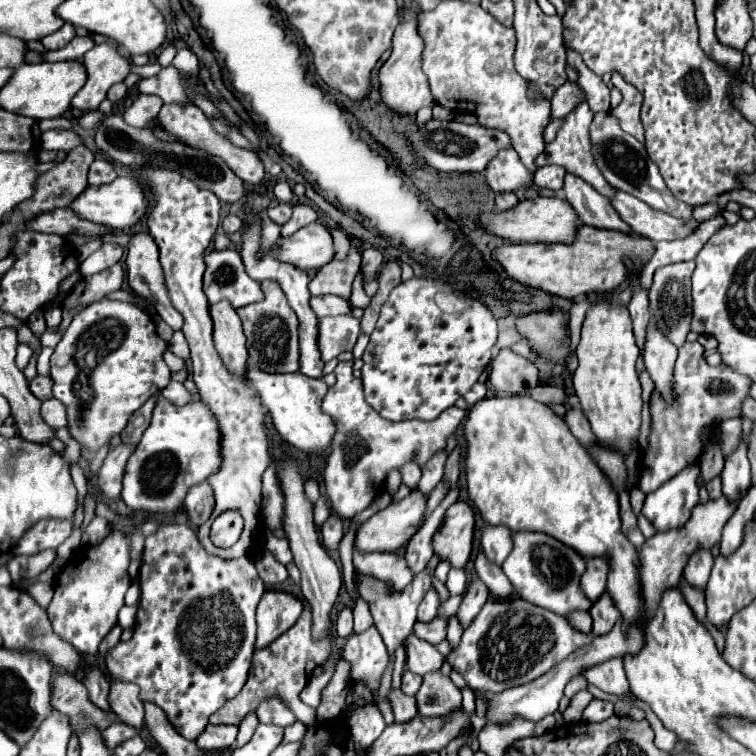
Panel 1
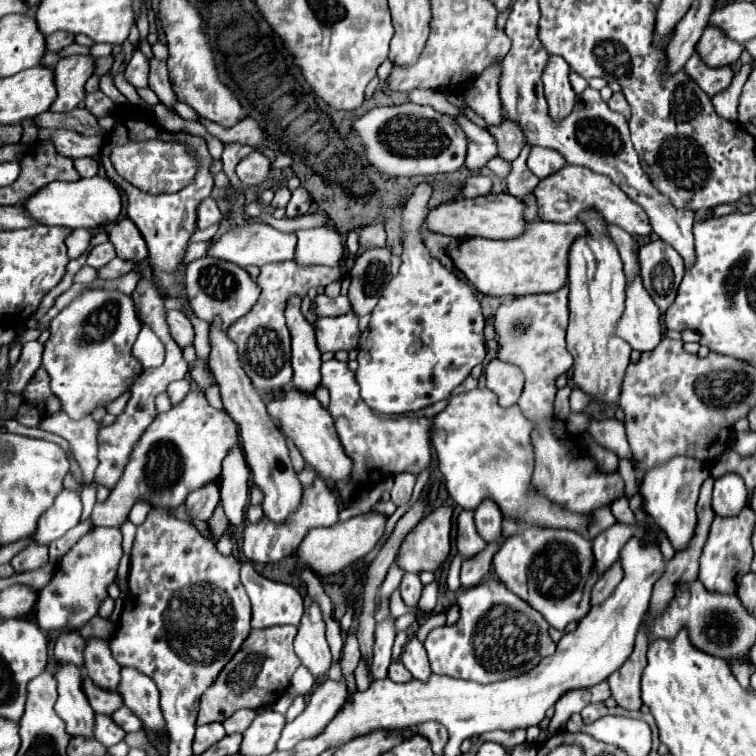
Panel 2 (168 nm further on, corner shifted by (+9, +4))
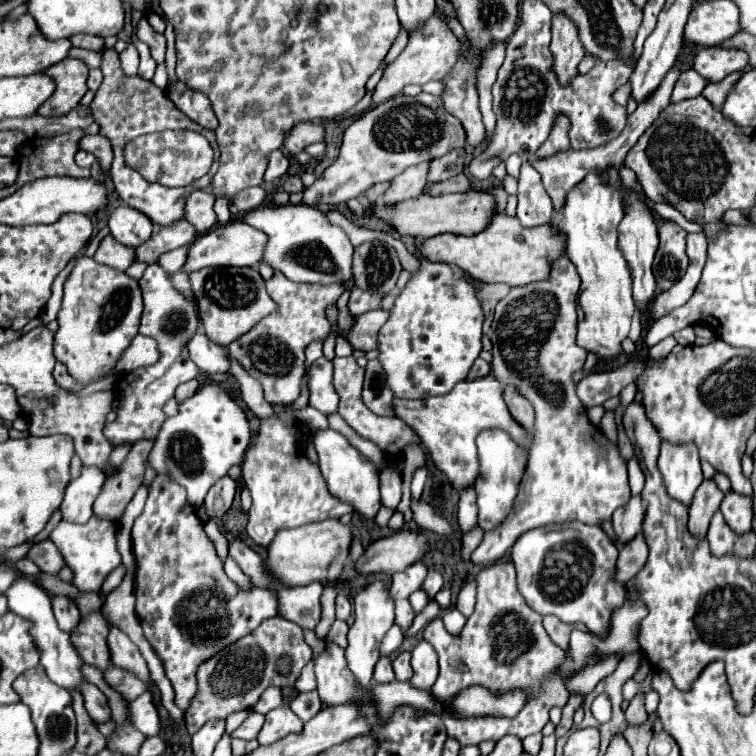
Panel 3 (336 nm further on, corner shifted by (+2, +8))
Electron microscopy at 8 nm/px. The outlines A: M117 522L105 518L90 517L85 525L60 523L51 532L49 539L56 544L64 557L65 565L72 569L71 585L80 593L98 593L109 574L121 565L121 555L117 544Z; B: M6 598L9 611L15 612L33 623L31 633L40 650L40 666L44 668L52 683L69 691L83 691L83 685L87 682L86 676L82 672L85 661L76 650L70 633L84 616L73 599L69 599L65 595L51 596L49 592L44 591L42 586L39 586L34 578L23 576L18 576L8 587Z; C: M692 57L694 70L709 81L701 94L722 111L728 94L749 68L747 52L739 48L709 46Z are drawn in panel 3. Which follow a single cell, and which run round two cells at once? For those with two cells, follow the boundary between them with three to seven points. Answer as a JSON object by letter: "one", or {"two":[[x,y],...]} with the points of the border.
{"A":"one","B":{"two":[[52,596],[51,609],[55,621],[63,631],[69,634]]},"C":{"two":[[744,71],[737,70],[717,81],[709,82]]}}

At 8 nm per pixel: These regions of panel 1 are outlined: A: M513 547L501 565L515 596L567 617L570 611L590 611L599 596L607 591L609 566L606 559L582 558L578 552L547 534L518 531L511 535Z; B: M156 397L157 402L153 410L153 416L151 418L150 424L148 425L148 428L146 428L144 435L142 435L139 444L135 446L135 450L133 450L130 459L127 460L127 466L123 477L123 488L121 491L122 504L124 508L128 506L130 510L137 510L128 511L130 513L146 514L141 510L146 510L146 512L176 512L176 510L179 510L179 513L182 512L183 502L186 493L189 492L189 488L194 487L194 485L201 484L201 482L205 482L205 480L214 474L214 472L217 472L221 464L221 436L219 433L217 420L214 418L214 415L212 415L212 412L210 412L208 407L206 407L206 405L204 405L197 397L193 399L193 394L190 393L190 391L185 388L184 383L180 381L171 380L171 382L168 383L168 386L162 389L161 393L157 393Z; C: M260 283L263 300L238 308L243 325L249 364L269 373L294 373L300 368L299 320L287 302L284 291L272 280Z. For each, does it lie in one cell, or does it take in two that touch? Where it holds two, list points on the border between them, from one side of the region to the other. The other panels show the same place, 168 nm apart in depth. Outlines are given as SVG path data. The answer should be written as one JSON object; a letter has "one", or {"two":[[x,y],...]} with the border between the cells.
{"A":{"two":[[585,559],[585,568],[579,579],[579,588],[593,602]]},"B":{"two":[[160,395],[176,404],[186,403],[192,399]]},"C":"one"}

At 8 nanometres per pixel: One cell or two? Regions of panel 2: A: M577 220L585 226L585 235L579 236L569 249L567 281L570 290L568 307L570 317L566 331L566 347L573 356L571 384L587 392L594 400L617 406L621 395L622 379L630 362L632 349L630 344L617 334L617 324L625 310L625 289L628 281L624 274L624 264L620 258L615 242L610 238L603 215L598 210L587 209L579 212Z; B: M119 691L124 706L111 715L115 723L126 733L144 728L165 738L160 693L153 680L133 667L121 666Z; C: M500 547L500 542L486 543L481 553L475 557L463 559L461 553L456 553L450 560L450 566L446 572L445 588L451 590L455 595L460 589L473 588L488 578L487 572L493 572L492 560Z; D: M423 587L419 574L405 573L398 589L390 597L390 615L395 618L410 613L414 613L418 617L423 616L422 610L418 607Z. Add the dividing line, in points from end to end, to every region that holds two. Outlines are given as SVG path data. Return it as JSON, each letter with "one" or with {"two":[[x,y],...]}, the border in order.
{"A":"one","B":{"two":[[124,706],[127,706],[140,719],[144,727]]},"C":{"two":[[464,559],[459,570],[459,582],[462,588]]},"D":{"two":[[398,589],[400,598],[407,605],[417,607]]}}

